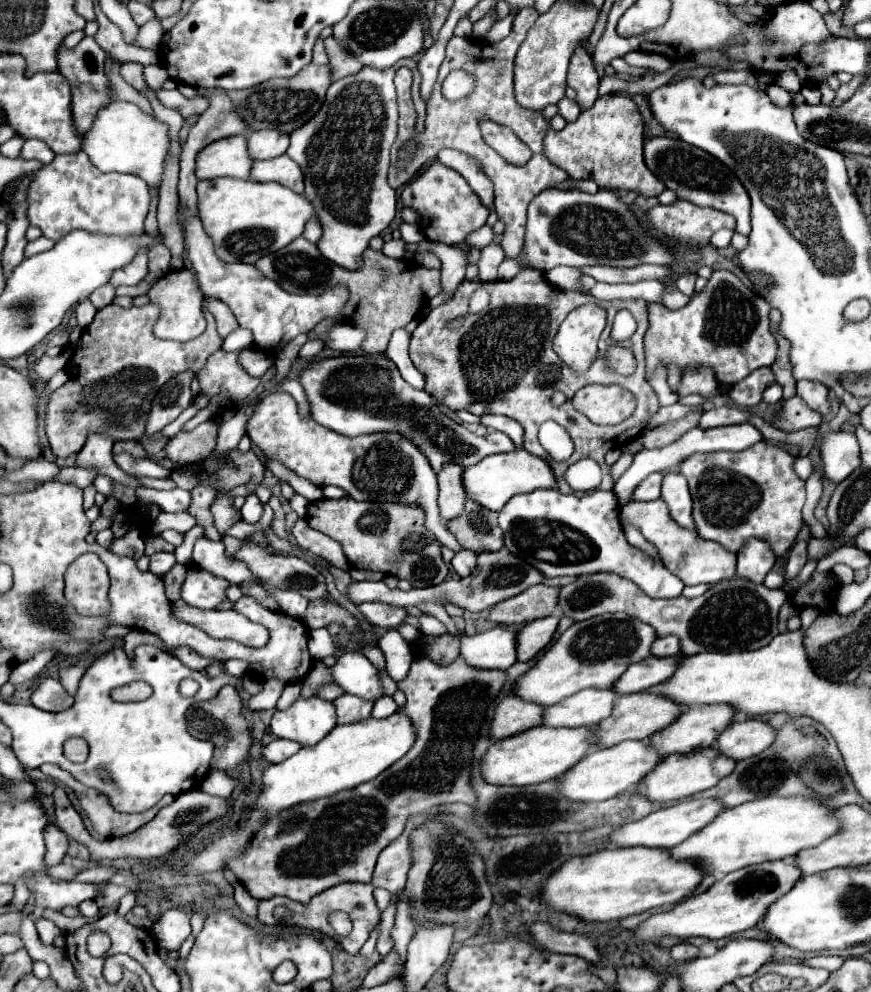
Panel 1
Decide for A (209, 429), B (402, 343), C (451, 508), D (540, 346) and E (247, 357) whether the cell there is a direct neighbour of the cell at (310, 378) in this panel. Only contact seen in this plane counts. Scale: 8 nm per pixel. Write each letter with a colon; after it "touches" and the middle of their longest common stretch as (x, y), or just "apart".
A: apart
B: touches (400, 373)
C: touches (451, 462)
D: touches (431, 396)
E: apart

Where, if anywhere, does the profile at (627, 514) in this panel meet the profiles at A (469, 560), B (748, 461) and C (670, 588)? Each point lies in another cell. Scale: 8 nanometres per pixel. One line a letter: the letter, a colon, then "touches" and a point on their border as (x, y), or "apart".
A: apart
B: touches (716, 542)
C: touches (672, 572)

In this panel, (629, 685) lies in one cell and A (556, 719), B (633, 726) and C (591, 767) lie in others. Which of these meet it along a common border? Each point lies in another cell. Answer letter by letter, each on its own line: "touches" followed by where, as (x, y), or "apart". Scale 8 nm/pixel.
A: touches (614, 690)
B: touches (634, 692)
C: apart

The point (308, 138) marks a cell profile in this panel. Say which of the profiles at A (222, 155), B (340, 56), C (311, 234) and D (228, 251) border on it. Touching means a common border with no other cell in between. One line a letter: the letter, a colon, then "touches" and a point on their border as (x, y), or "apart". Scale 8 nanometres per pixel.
A: apart
B: touches (348, 75)
C: touches (322, 230)
D: touches (312, 205)

